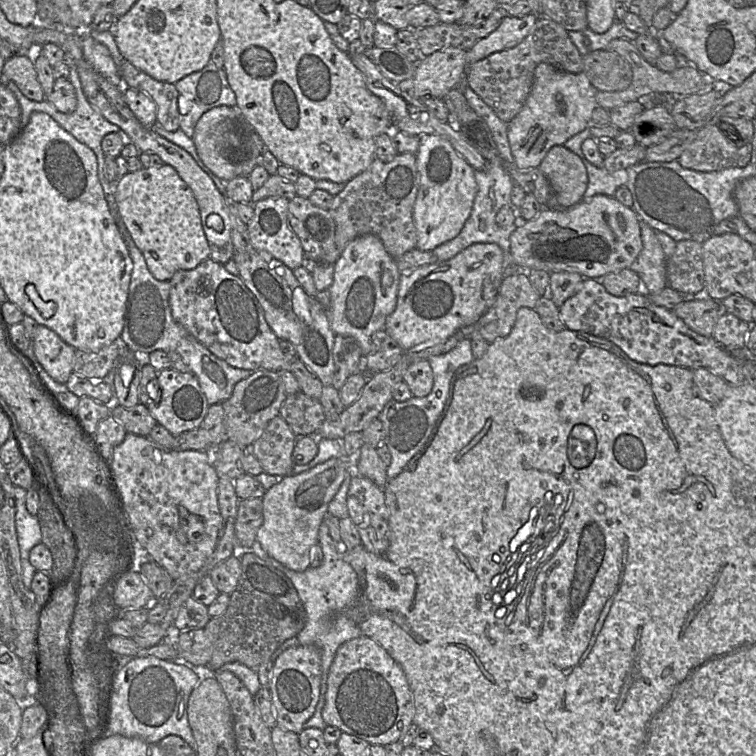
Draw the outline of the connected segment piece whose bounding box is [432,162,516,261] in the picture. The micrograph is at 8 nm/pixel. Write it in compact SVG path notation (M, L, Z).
M486 162L485 169L476 170L474 172L475 181L477 183L477 194L473 202L471 213L455 238L432 250L432 253L436 256L438 261L451 259L475 243L495 243L501 247L506 256L509 254L510 235L516 229L516 225L499 226L495 221L496 214L502 207L510 206L511 208L515 208L511 203L511 192L516 184L509 175L506 165L506 163L497 165Z

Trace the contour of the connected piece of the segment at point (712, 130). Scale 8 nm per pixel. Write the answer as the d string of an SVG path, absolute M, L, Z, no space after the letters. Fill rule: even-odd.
M718 125L698 129L695 140L679 156L679 164L699 172L714 172L736 167L738 149Z

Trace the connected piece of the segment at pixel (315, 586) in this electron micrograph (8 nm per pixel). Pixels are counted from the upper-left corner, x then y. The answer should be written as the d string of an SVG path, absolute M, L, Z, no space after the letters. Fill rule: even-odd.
M322 521L318 530L318 544L323 551L323 560L316 568L309 567L303 572L297 572L278 563L283 573L291 580L305 608L306 624L297 635L297 641L301 646L313 645L319 649L322 671L320 693L326 694L329 670L337 649L343 643L360 637L361 631L350 618L350 609L358 594L357 574L343 559L344 549L333 541L325 521Z

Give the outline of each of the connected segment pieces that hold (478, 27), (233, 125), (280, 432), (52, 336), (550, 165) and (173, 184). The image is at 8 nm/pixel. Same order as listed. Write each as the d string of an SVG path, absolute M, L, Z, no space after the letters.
M499 6L479 24L439 23L433 27L412 29L417 40L420 59L449 47L470 50L478 41L494 32L505 16L507 15Z
M217 106L202 114L192 136L200 159L217 177L225 181L243 176L240 174L239 157L245 153L242 150L242 120L237 106Z
M280 416L272 418L260 436L253 442L250 451L260 462L263 471L284 477L292 473L292 453L297 436Z
M38 325L34 338L34 353L51 378L65 384L73 372L76 349L64 342L54 331Z
M565 145L553 146L538 168L547 177L559 206L569 208L583 200L588 172L582 158Z
M164 163L127 172L117 180L115 201L128 235L142 252L148 270L157 280L169 281L176 271L192 270L209 258L210 248L201 224L197 201L191 189L172 166Z

